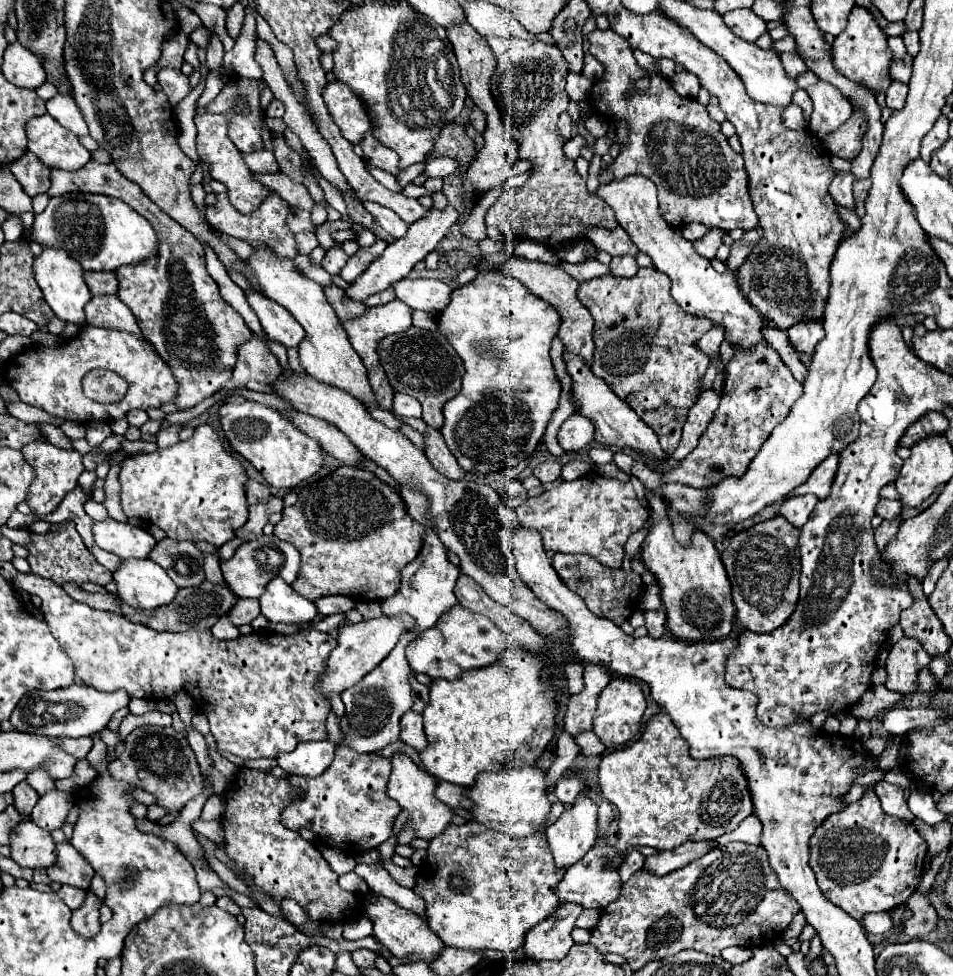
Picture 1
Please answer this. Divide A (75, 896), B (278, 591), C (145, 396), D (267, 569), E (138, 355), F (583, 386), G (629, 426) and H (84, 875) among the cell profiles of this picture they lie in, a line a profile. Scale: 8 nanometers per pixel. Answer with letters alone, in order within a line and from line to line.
A
B
C E
D
F G
H

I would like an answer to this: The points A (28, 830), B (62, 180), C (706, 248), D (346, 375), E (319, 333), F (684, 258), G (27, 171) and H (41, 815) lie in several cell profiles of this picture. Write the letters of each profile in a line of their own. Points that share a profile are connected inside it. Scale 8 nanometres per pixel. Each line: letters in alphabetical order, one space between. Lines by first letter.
A
B
C
D E
F
G
H

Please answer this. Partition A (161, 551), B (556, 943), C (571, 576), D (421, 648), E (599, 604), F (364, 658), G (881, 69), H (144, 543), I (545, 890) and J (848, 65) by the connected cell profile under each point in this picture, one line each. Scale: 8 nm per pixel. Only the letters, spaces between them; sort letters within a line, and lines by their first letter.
A
B
C E
D
F
G J
H
I

